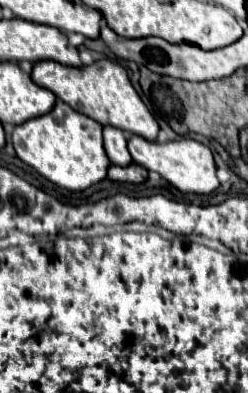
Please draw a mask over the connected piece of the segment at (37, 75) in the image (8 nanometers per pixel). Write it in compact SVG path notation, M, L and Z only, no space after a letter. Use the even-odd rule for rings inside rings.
M101 59L89 67L65 67L57 61L39 61L33 65L31 73L33 81L49 91L53 91L61 101L65 101L69 107L75 111L95 119L101 125L113 125L121 131L127 131L131 135L139 135L143 139L155 141L159 133L159 125L145 107L145 103L139 99L137 91L133 89L127 71L111 61L111 59Z

